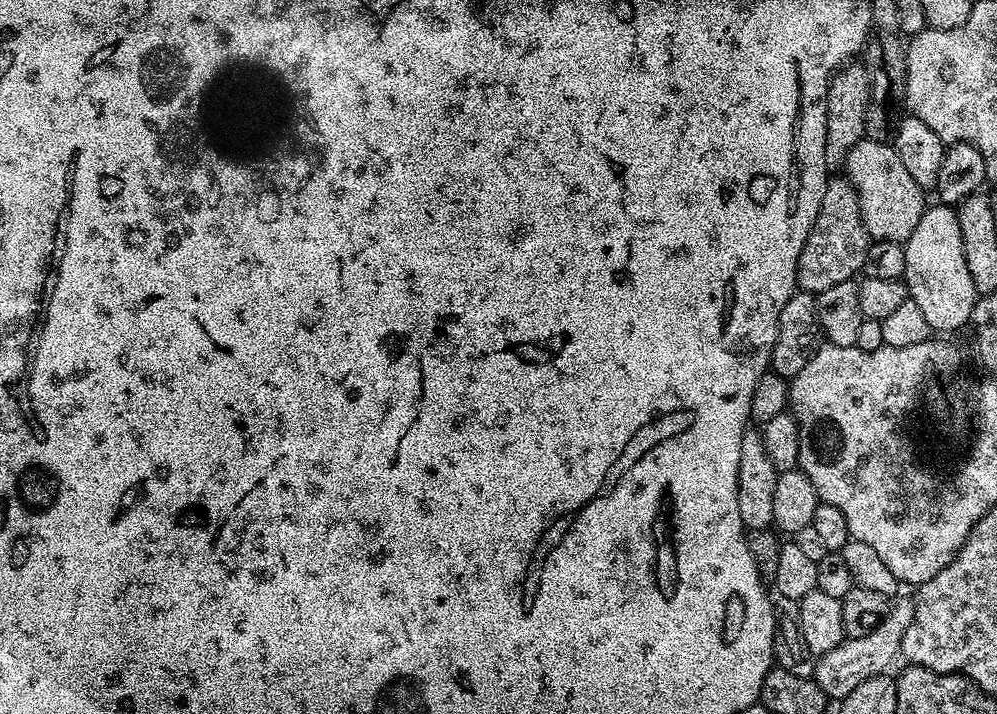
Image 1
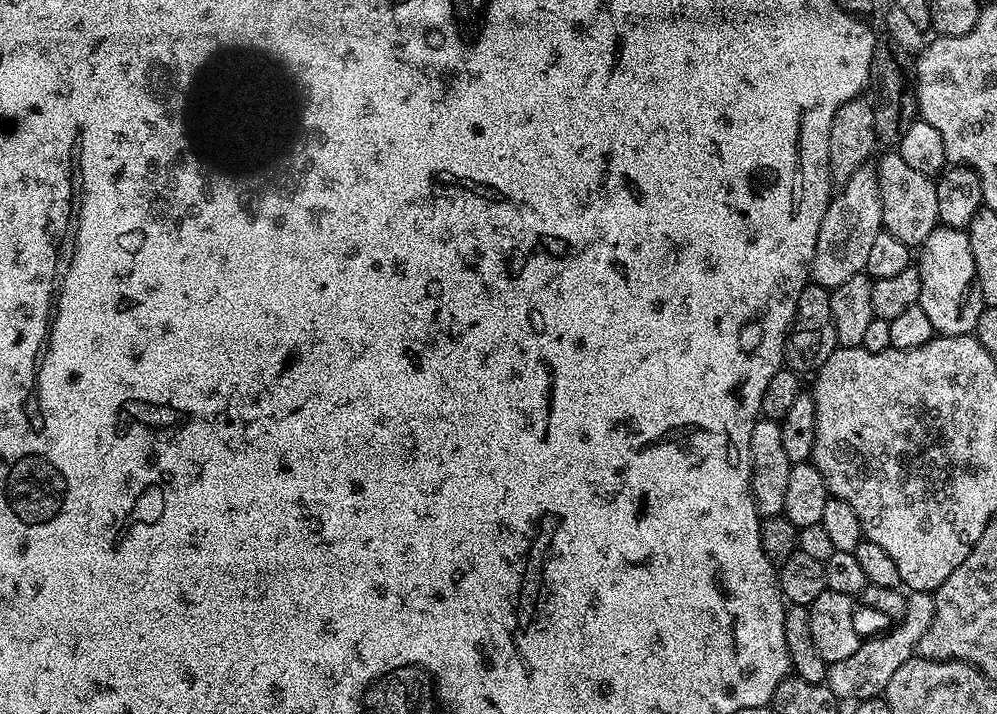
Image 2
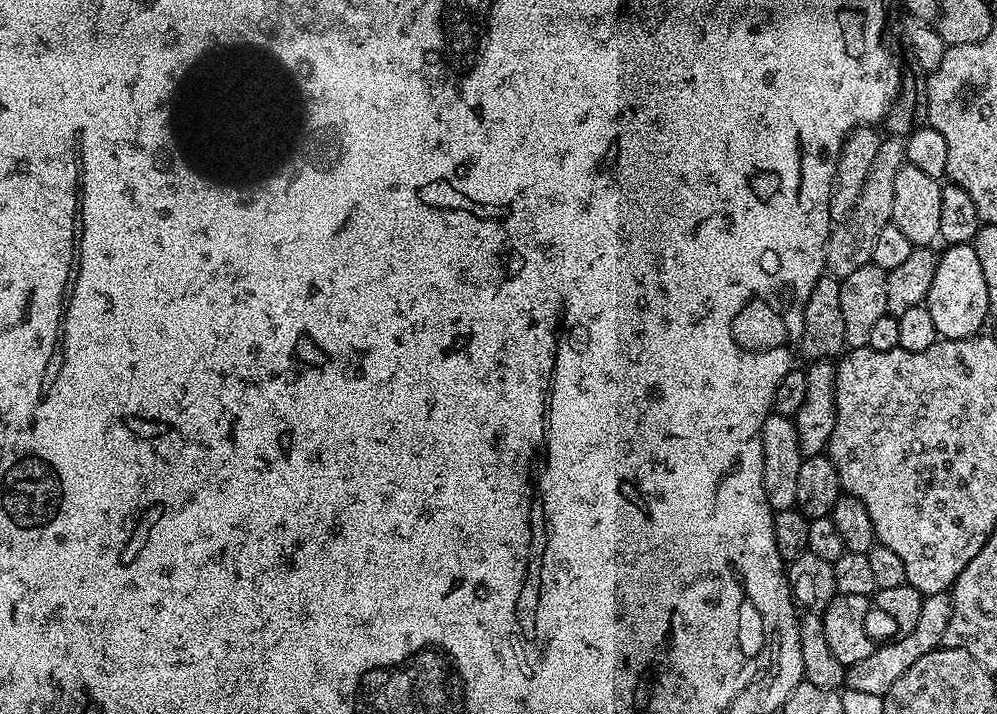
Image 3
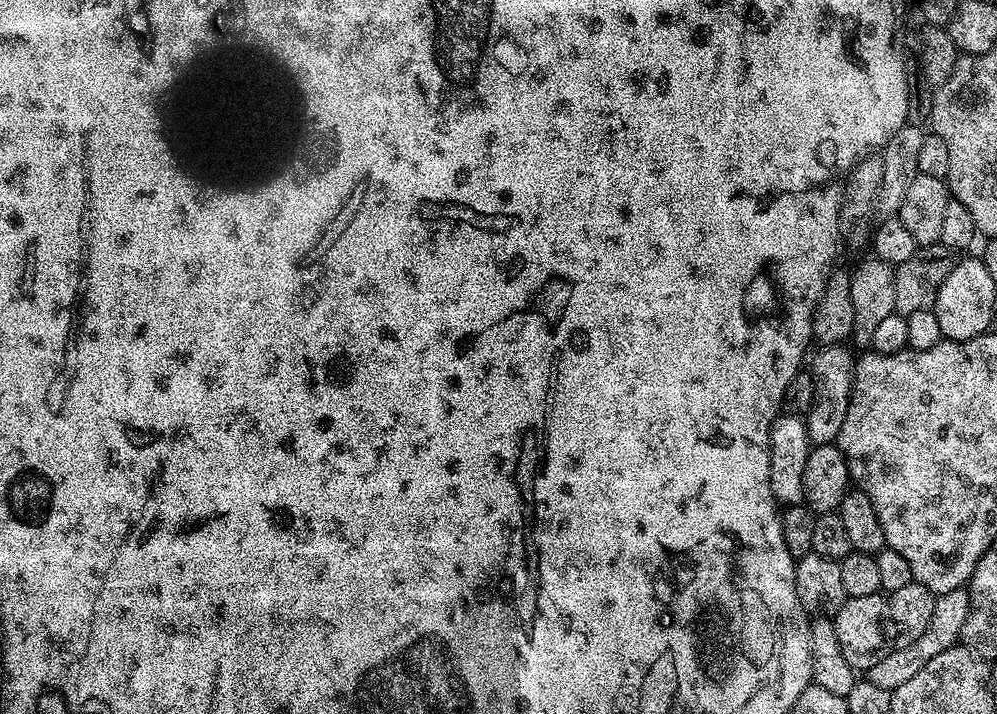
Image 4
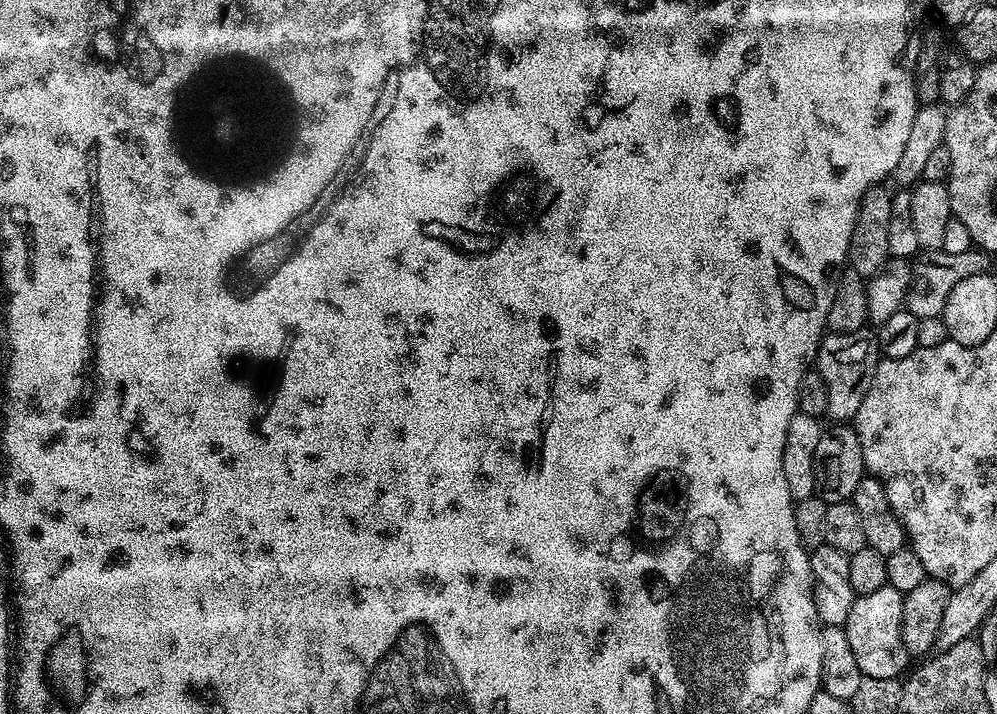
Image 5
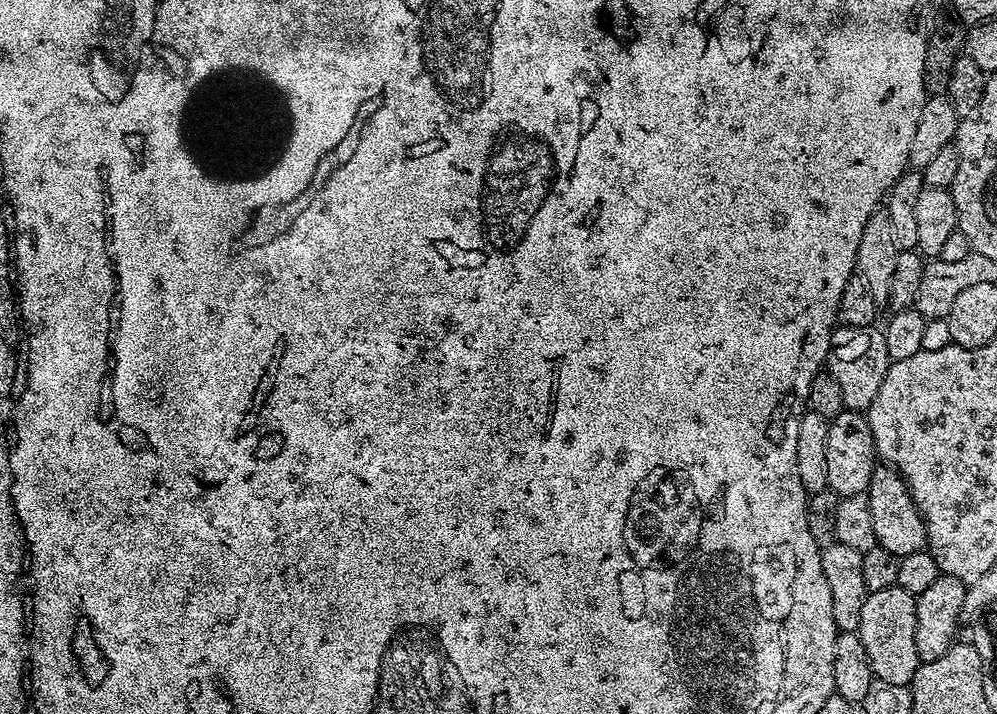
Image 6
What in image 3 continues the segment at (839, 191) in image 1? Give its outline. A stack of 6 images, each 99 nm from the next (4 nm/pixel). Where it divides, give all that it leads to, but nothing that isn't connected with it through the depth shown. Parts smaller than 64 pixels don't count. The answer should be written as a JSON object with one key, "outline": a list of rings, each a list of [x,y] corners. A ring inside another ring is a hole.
{"outline":[[[900,138],[881,139],[878,158],[874,158],[874,164],[870,166],[870,172],[866,174],[866,182],[862,186],[862,194],[858,198],[858,202],[846,215],[833,223],[828,233],[828,241],[824,251],[824,263],[831,275],[843,278],[854,274],[854,270],[858,270],[858,266],[866,266],[872,263],[874,238],[878,238],[878,230],[882,230],[882,226],[886,226],[892,219],[892,211],[894,210],[894,178],[898,169],[905,163],[904,140]]]}

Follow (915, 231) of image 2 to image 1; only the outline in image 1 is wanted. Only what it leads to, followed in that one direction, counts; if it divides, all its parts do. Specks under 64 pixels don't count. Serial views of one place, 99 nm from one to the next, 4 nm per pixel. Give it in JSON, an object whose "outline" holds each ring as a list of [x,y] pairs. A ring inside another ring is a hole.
{"outline":[[[862,139],[844,159],[842,172],[858,194],[860,217],[869,237],[895,244],[903,244],[908,240],[914,226],[918,226],[918,218],[922,218],[924,213],[926,192],[918,186],[918,182],[914,182],[914,178],[910,178],[895,147],[882,140]]]}

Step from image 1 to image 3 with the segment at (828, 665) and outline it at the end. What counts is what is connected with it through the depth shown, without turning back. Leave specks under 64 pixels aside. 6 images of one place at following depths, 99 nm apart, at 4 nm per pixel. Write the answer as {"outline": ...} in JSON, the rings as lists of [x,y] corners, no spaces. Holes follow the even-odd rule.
{"outline":[[[948,592],[924,596],[922,614],[918,614],[918,623],[914,625],[914,630],[910,634],[900,636],[897,644],[873,647],[872,653],[862,658],[862,662],[847,665],[847,687],[862,690],[865,694],[878,694],[882,697],[886,695],[890,686],[894,686],[894,682],[898,682],[898,678],[902,678],[902,674],[906,674],[906,670],[910,670],[910,666],[914,666],[914,662],[922,658],[922,654],[930,654],[935,648],[941,647],[951,613],[952,597]]]}

